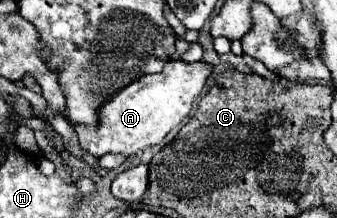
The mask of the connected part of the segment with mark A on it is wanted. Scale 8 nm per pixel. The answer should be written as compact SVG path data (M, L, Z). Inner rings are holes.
M168 60L162 72L142 76L132 84L124 86L122 90L114 92L98 108L98 128L76 126L76 134L82 150L98 158L108 152L122 152L126 156L132 156L144 150L146 146L160 144L164 136L190 114L192 102L204 90L210 72L212 66L204 62L186 64L180 60Z

